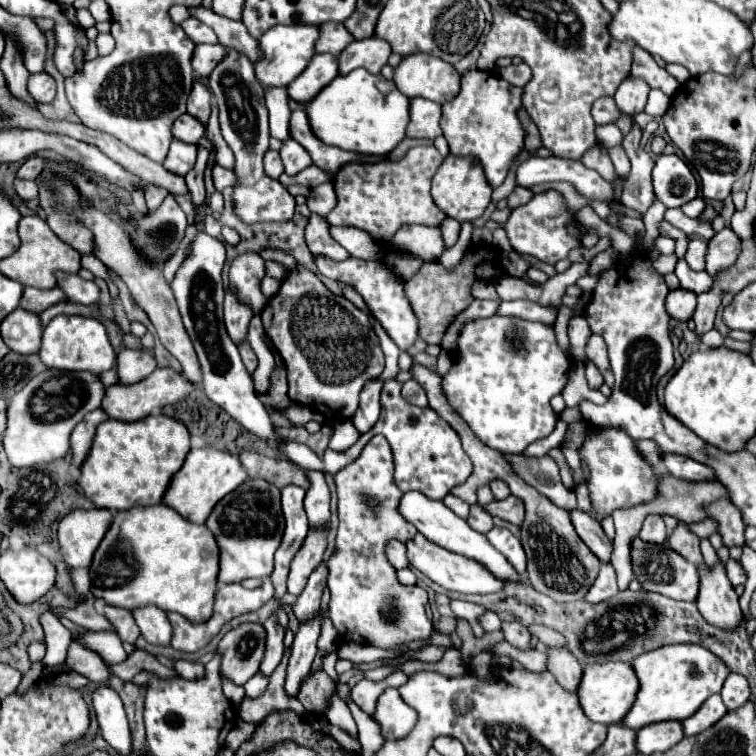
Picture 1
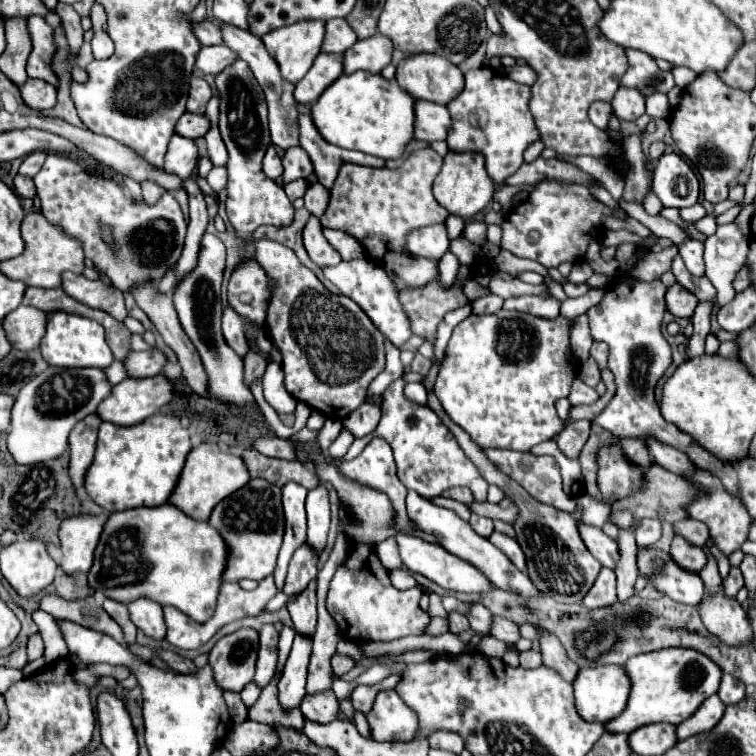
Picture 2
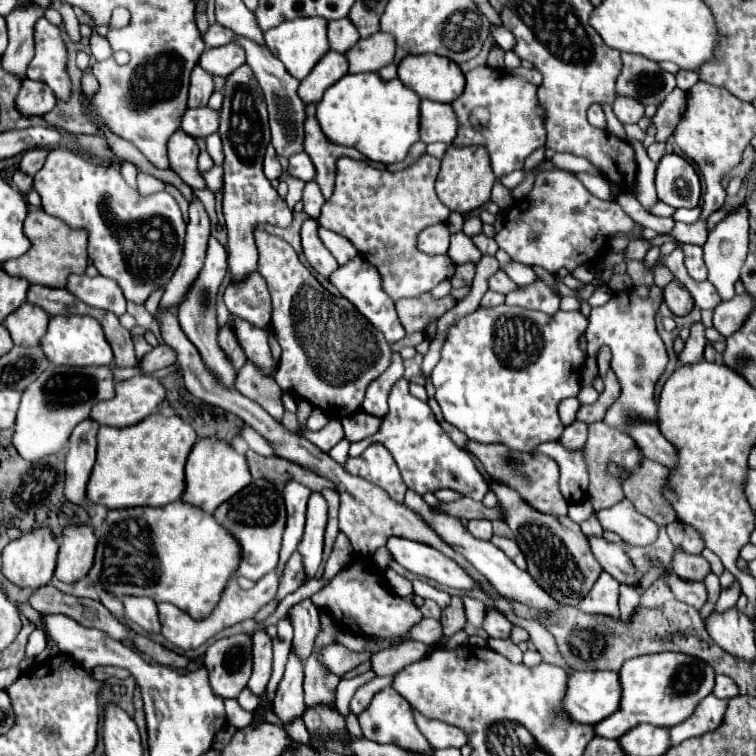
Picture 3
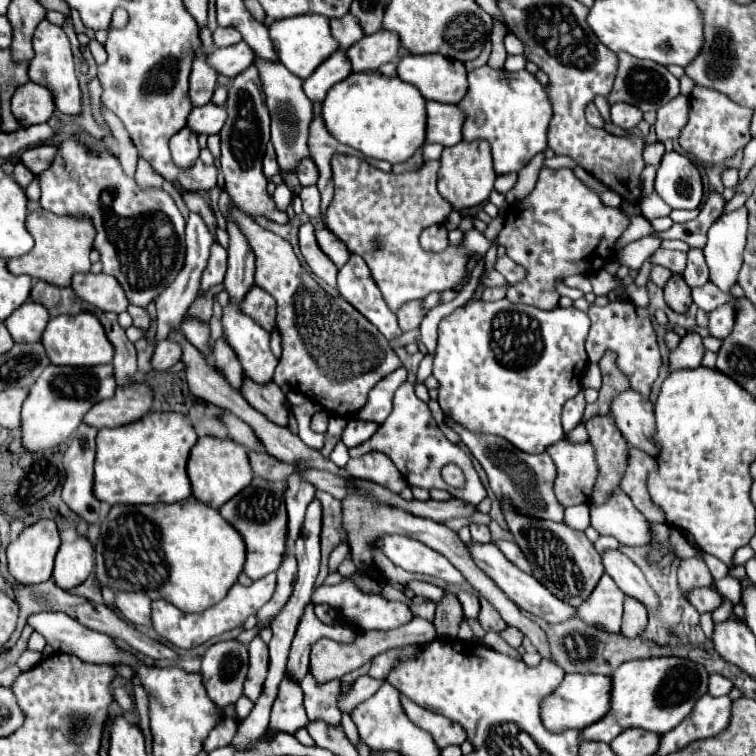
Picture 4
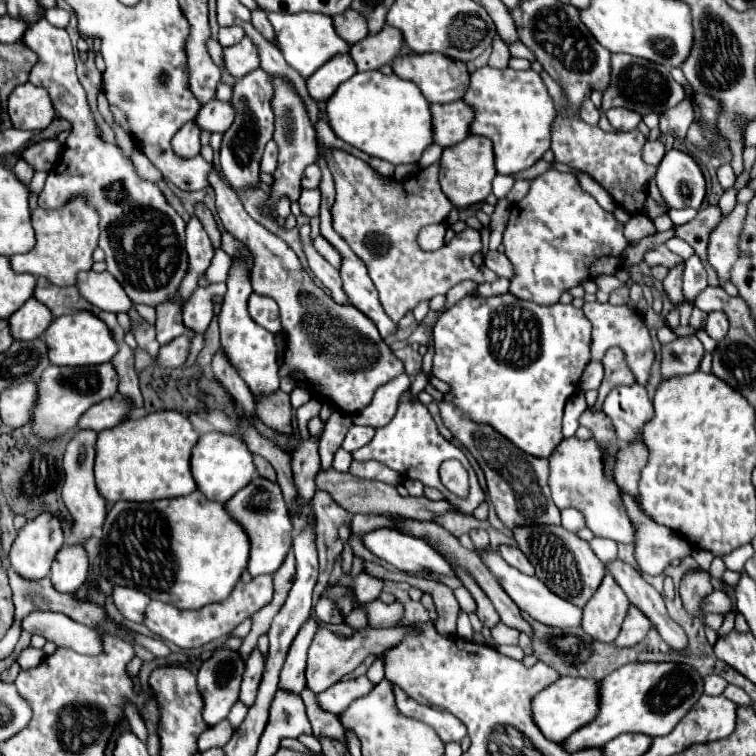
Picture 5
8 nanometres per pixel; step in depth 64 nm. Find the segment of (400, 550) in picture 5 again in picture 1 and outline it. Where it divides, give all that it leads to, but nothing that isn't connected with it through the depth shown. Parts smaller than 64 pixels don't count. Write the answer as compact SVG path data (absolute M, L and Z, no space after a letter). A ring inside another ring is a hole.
M420 534L414 540L408 540L406 548L408 548L410 566L420 570L422 574L426 574L430 580L434 580L438 586L442 586L446 590L462 592L462 594L494 594L494 592L500 592L506 586L506 582L502 578L496 578L484 564L480 564L472 558L466 558L462 554L450 552L446 548L440 548L438 544L428 542Z

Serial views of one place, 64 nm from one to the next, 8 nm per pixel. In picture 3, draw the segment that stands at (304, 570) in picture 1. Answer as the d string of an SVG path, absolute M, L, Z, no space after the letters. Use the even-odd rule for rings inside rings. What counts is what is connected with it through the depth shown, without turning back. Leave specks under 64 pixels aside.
M294 552L284 568L284 576L280 578L280 588L278 588L278 594L276 598L282 600L286 594L298 590L302 584L306 582L306 572L304 572L304 562L302 562L302 556L300 552Z

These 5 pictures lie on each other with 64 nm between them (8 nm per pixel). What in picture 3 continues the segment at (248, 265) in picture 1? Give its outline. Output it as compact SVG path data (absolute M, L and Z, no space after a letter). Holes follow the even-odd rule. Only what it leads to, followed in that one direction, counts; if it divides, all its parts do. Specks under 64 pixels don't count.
M252 272L238 282L228 284L224 292L224 304L228 306L232 316L248 320L258 328L268 328L272 304L266 280L260 272Z

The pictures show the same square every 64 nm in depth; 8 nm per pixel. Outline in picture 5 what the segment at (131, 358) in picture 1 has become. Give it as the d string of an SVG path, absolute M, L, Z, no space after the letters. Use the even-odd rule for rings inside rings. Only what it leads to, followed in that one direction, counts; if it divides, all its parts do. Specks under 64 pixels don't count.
M178 336L172 342L160 346L158 356L156 356L156 364L164 366L164 368L178 368L186 360L188 350L190 350L188 336Z

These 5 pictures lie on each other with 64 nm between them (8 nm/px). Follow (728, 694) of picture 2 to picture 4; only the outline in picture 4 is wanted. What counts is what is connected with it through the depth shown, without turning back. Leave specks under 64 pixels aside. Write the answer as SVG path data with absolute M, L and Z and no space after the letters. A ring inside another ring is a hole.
M712 674L712 676L710 676L708 694L712 694L712 696L726 696L726 694L730 694L732 688L734 688L732 680L728 680L728 678L720 676L720 674Z

